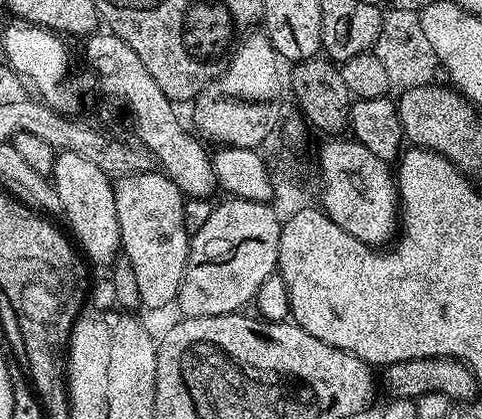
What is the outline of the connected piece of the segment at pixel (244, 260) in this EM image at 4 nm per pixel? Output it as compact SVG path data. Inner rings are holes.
M225 197L225 200L214 206L213 212L204 222L203 227L198 231L192 232L189 241L189 256L187 257L187 269L183 273L183 281L181 288L175 300L176 306L181 306L180 314L182 316L194 319L195 317L215 317L216 315L231 315L240 312L242 309L254 302L259 293L259 285L263 285L263 281L267 281L267 277L271 277L277 271L277 258L279 257L279 237L281 236L282 216L277 216L277 211L273 205L269 203L256 203L255 201L247 201L246 199L234 199Z

